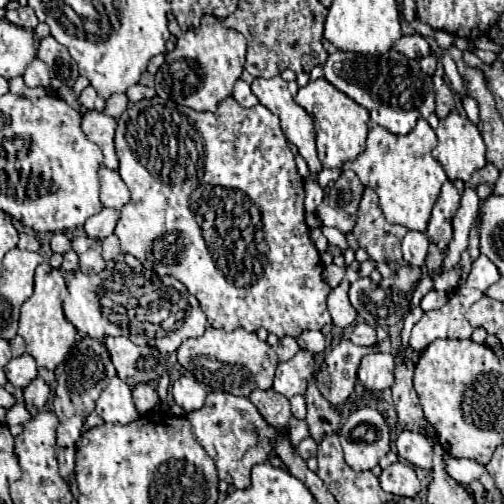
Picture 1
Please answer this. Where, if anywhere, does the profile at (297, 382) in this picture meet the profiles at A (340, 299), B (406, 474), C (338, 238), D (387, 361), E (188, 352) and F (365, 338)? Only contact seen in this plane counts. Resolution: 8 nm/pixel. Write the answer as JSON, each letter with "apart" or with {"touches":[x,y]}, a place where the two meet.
{"A":"apart","B":"apart","C":"apart","D":"apart","E":{"touches":[274,375]},"F":"apart"}

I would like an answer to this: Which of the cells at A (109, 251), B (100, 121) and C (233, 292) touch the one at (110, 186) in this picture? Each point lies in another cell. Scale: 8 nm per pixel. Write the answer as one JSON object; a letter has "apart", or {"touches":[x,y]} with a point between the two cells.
{"A":"apart","B":{"touches":[109,169]},"C":{"touches":[126,187]}}

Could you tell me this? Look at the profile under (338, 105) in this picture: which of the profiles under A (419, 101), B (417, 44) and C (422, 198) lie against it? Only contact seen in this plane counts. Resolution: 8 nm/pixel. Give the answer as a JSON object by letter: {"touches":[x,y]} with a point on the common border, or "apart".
{"A":{"touches":[349,97]},"B":"apart","C":{"touches":[361,151]}}

